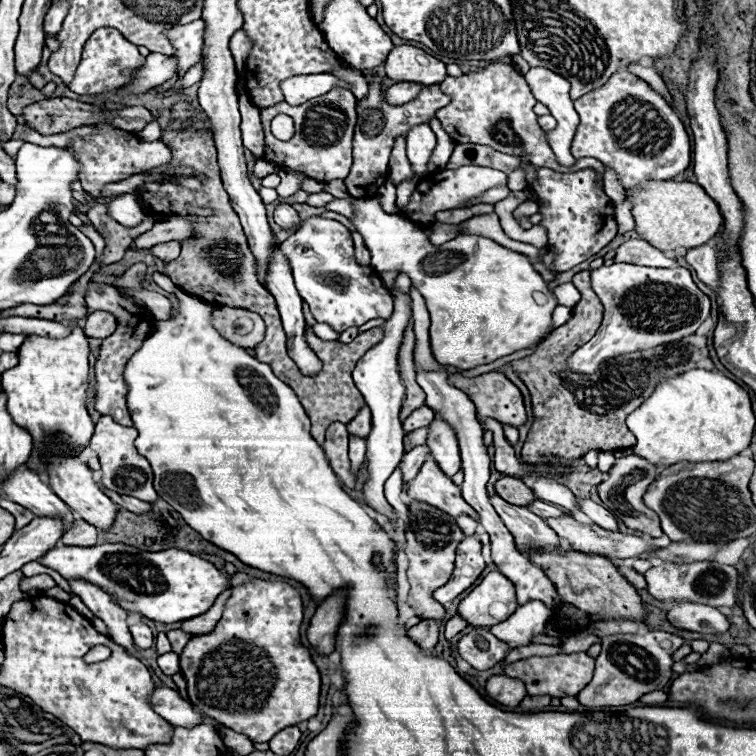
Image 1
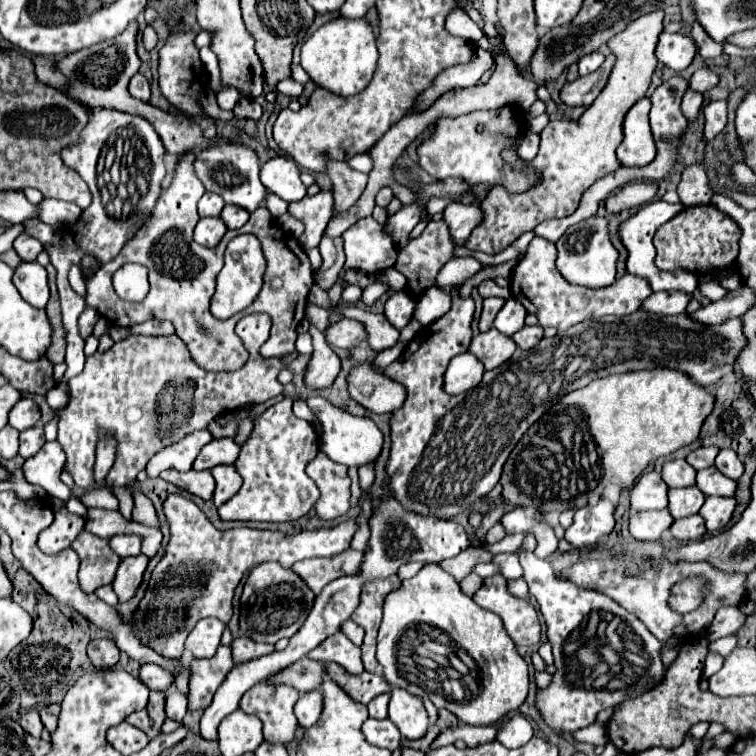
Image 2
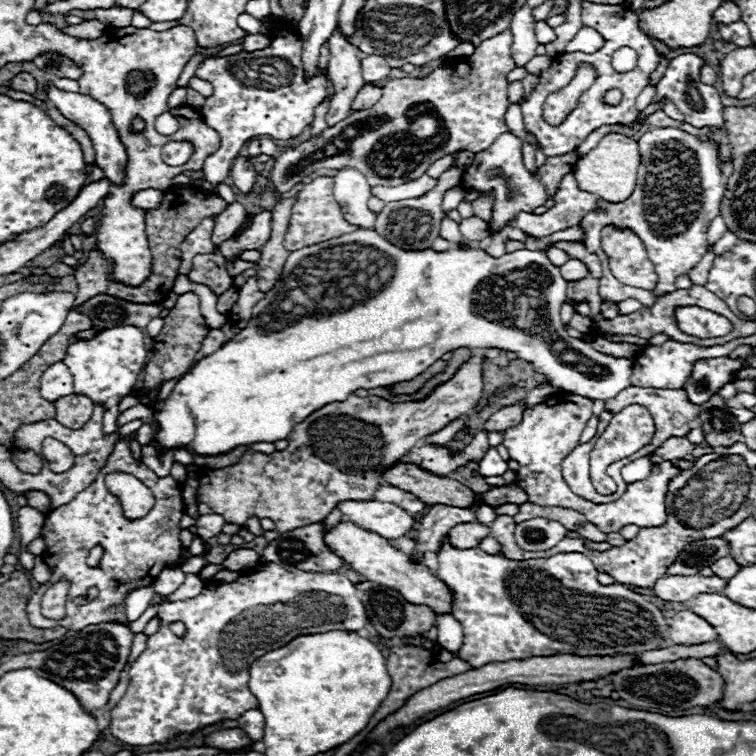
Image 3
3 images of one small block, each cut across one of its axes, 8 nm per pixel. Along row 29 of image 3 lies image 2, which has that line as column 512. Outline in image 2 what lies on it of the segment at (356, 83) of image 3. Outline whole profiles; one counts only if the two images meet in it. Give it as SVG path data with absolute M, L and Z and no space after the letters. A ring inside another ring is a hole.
M524 326L520 332L516 332L512 336L512 340L518 344L518 348L528 350L528 348L536 346L542 340L542 336L544 336L544 332L540 326Z

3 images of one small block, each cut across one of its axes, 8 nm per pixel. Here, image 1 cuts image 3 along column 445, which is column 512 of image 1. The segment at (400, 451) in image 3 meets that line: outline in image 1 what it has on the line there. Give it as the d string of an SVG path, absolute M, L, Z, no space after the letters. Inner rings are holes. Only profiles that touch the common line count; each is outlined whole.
M488 372L474 378L454 374L450 376L450 382L470 396L480 418L496 418L514 428L526 422L522 394L504 374Z

